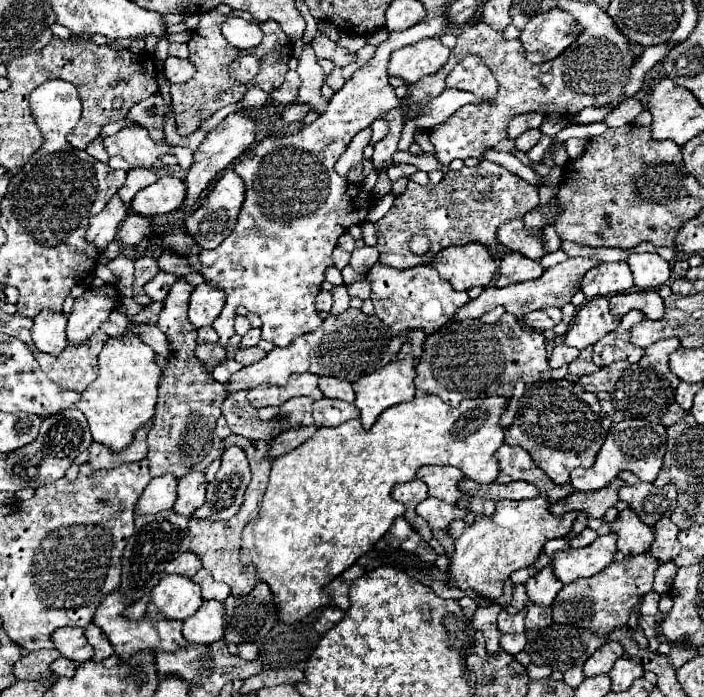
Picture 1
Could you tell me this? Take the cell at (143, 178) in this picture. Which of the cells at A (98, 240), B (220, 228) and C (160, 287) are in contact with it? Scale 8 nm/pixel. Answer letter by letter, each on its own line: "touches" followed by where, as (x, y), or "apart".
A: touches (122, 200)
B: apart
C: apart

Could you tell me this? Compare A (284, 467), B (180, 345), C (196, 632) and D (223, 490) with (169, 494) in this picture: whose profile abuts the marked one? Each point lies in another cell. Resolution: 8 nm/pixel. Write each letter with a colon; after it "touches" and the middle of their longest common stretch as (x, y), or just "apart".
A: apart
B: touches (165, 474)
C: apart
D: apart

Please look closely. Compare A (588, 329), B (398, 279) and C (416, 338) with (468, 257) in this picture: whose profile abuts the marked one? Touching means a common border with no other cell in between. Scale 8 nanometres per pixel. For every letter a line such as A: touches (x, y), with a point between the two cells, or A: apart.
A: apart
B: touches (446, 280)
C: apart

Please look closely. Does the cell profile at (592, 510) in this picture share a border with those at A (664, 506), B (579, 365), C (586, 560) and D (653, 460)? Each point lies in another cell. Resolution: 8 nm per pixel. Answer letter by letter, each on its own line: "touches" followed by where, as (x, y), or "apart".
A: touches (620, 487)
B: apart
C: apart
D: touches (597, 488)

